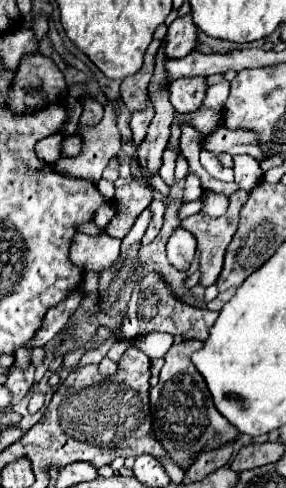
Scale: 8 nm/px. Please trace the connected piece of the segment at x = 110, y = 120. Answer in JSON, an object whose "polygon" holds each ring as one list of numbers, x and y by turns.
{"polygon":[[107,100,105,116,97,126,77,126,83,138,83,152,75,158,61,158,55,166,75,178,87,178,91,182,101,180,101,172,107,162,121,150,121,134,117,130,117,106,115,100]]}

